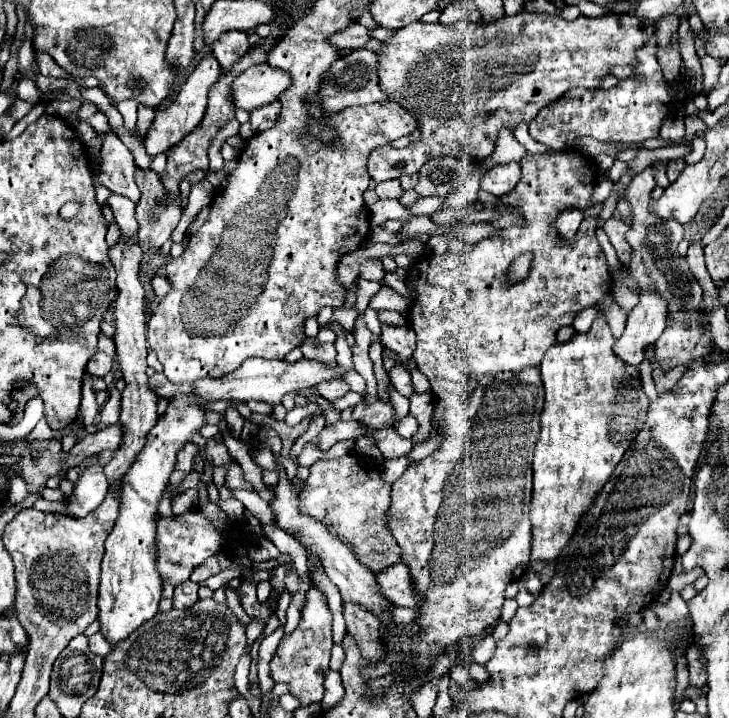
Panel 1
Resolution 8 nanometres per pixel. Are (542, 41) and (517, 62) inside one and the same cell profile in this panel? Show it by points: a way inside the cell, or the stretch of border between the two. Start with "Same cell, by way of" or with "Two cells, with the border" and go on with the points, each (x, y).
Same cell, by way of (530, 49)

